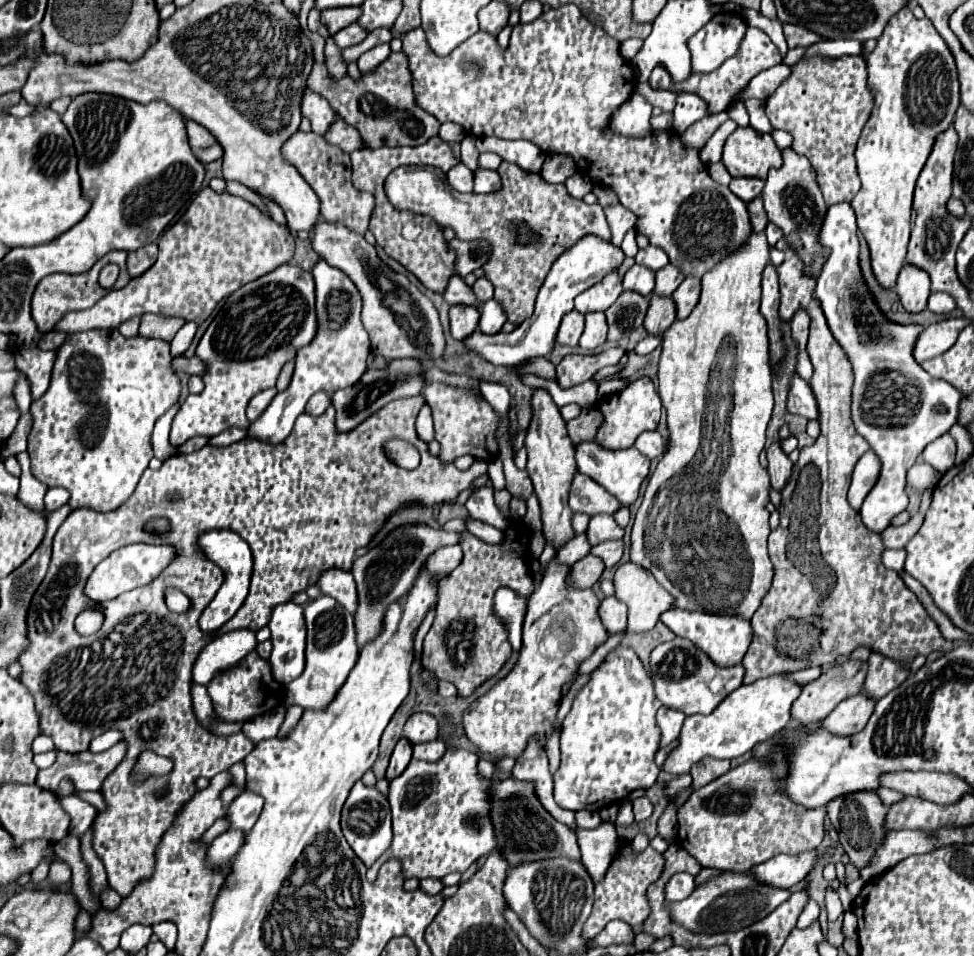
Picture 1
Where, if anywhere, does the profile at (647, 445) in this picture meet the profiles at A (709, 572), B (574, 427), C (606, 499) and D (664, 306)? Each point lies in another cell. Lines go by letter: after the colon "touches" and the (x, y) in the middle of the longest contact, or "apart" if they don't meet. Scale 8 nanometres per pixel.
A: touches (667, 446)
B: apart
C: apart
D: apart

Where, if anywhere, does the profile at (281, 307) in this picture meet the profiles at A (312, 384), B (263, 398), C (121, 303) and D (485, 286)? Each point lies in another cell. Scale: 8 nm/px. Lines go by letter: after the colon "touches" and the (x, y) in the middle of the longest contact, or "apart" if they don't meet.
A: touches (315, 314)
B: touches (251, 399)
C: touches (256, 278)
D: apart

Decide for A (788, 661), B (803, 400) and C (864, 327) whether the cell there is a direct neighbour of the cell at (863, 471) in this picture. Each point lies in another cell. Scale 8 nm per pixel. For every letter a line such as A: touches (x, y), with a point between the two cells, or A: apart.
A: touches (850, 482)
B: apart
C: touches (877, 479)

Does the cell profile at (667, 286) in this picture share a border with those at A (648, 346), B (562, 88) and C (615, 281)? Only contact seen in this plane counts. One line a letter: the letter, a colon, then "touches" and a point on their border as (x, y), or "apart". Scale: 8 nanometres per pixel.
A: apart
B: touches (678, 268)
C: apart

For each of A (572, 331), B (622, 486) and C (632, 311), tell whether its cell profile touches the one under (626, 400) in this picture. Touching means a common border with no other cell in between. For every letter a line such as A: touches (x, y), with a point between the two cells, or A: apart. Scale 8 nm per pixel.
A: apart
B: touches (611, 448)
C: apart

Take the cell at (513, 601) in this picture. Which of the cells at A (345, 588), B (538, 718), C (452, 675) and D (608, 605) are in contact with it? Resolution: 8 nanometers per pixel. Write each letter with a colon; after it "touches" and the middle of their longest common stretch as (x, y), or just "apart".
A: apart
B: touches (522, 624)
C: touches (497, 614)
D: apart

